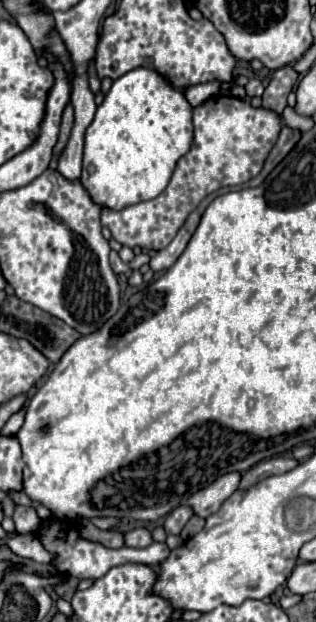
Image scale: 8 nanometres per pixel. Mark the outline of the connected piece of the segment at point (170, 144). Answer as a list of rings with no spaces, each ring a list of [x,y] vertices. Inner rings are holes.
[[[136,68],[114,80],[86,130],[82,186],[90,198],[110,210],[156,198],[170,182],[178,158],[190,150],[192,106],[156,70]]]

